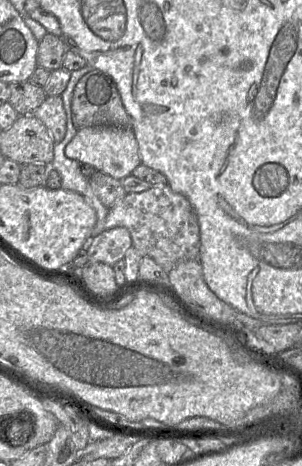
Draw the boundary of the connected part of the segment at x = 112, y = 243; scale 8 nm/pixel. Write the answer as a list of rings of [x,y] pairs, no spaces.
[[[125,227],[104,230],[88,242],[88,263],[103,263],[113,267],[132,247],[132,238]]]

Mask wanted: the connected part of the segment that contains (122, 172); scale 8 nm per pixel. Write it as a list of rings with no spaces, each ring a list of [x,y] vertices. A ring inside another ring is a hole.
[[[91,126],[78,129],[66,146],[65,155],[80,164],[89,164],[117,180],[132,175],[141,164],[138,142],[131,127]]]

